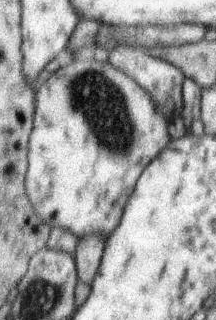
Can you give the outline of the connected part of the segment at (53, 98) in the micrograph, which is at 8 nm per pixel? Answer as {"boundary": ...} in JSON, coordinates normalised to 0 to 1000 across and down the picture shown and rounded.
{"boundary":[[[389,175],[384,181],[347,184],[306,209],[269,213],[171,281],[167,297],[167,359],[130,484],[139,519],[120,588],[176,678],[199,694],[236,700],[245,713],[282,706],[319,719],[356,744],[468,725],[500,747],[556,703],[560,681],[574,675],[579,644],[606,622],[611,603],[630,597],[630,578],[644,572],[634,559],[648,559],[685,516],[792,450],[792,416],[778,406],[787,391],[792,381],[778,369],[722,334],[722,319],[704,313],[690,284],[657,278],[611,241],[597,241],[597,231],[542,216],[509,191],[463,194],[421,184],[412,175]]]}

